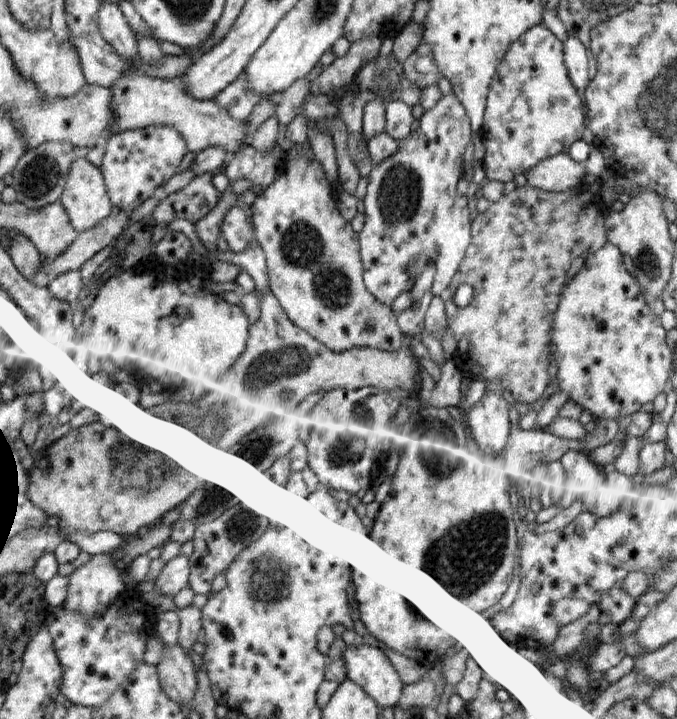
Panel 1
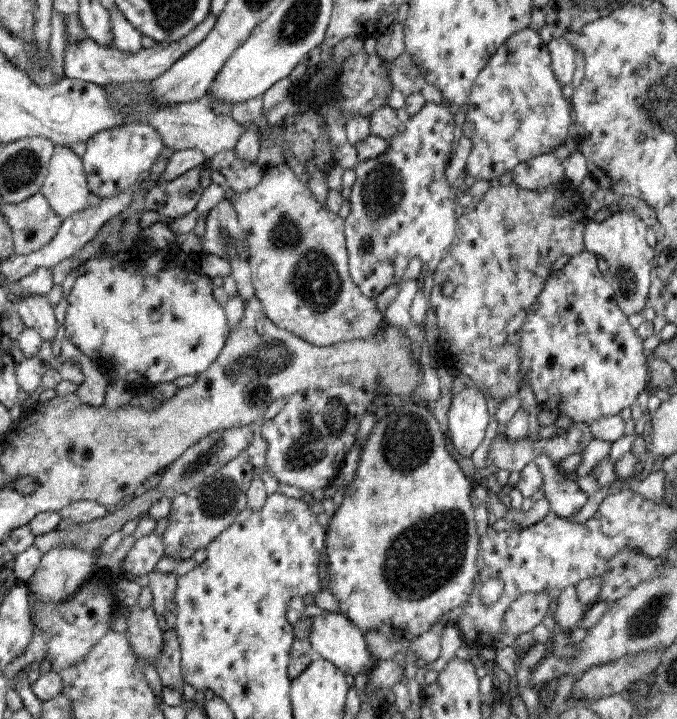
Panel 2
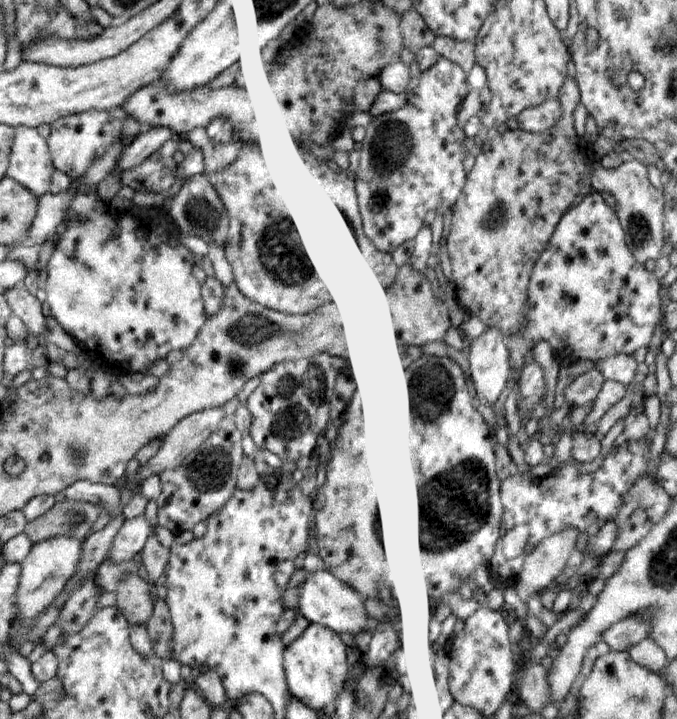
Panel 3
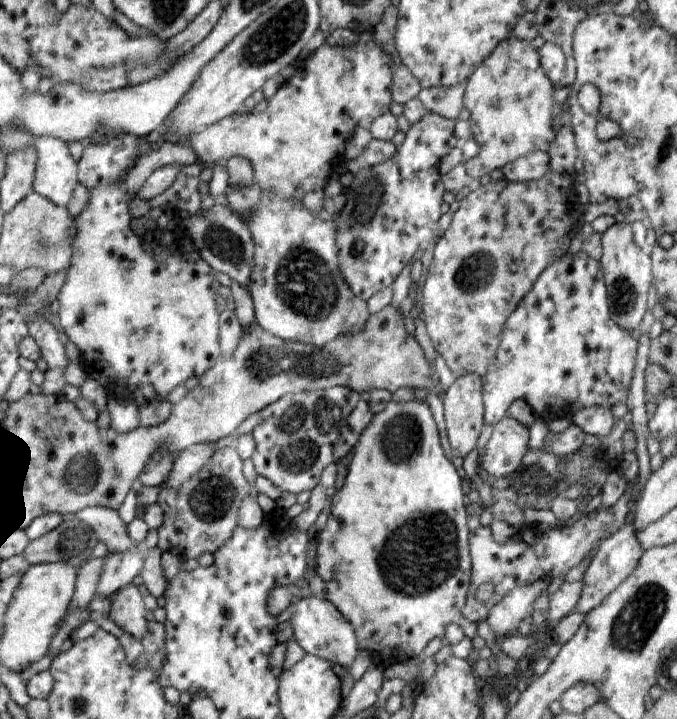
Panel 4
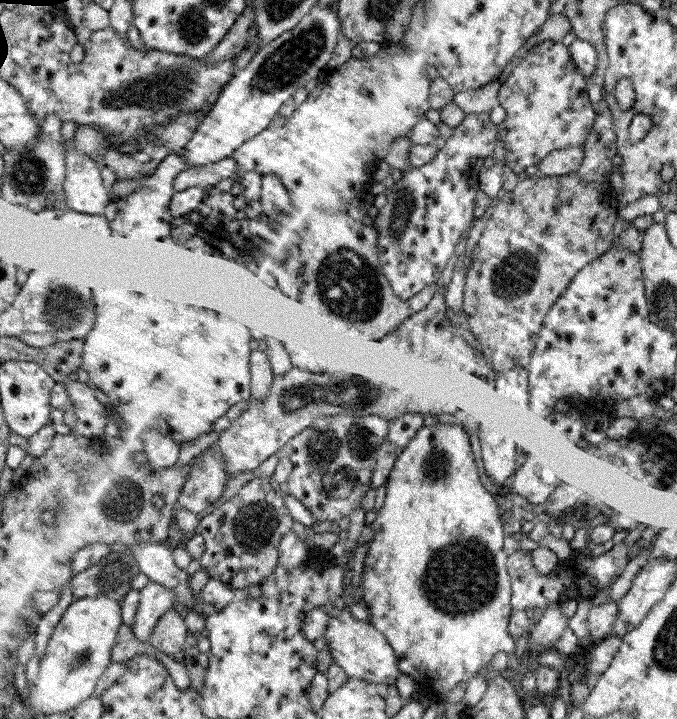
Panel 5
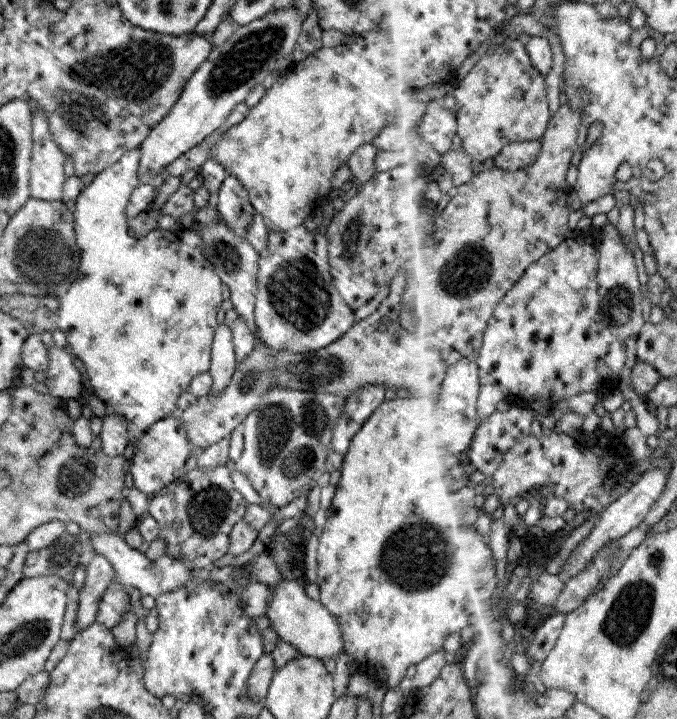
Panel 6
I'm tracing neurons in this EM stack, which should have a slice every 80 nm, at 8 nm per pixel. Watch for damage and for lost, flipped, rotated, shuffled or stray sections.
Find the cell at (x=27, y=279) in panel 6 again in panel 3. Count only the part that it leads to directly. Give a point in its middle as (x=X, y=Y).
(x=9, y=210)

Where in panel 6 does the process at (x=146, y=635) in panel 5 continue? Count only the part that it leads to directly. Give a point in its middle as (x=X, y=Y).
(x=99, y=573)

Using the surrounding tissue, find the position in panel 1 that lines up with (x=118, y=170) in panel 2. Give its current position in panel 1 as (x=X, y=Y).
(x=133, y=176)

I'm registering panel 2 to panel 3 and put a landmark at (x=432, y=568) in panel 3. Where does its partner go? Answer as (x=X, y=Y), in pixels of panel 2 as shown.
(x=404, y=614)

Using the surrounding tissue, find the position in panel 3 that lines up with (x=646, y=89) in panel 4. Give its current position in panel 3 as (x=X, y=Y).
(x=643, y=31)

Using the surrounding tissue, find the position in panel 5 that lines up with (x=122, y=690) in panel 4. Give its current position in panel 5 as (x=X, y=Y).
(x=174, y=718)

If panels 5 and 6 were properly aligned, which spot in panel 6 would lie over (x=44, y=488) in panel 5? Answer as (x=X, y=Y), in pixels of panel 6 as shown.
(x=8, y=453)

